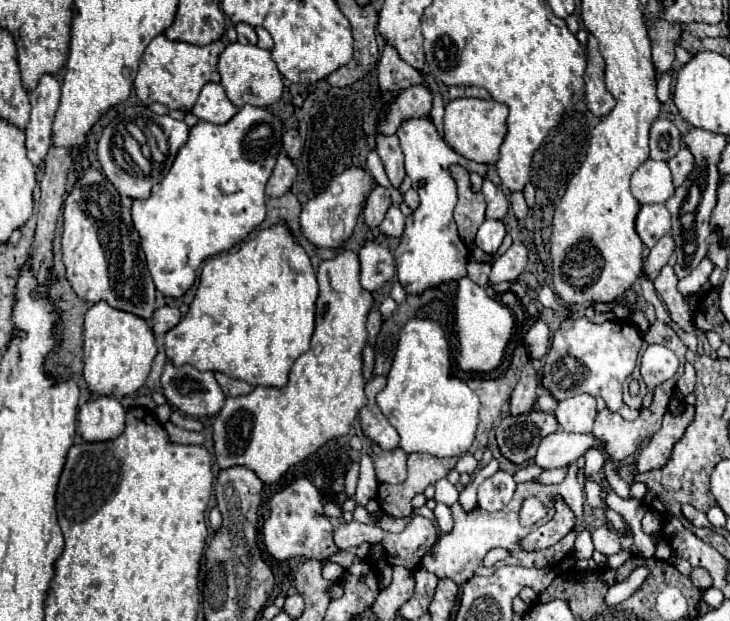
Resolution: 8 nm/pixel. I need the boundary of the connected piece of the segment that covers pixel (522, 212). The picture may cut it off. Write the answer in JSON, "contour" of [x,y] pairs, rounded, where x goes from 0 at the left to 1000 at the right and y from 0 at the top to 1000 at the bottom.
{"contour":[[[700,311],[700,333],[703,333],[703,343],[705,343],[705,349],[714,356],[714,353],[719,353],[719,346],[722,346],[722,330],[719,330],[719,320],[716,320],[716,311]]]}

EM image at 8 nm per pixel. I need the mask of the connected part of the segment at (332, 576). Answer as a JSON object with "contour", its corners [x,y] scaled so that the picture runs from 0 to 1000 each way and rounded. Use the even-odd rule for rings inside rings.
{"contour":[[[448,907],[445,913],[442,913],[442,929],[445,932],[451,932],[451,936],[464,936],[467,929],[470,929],[470,913],[467,910],[462,910],[462,907]]]}

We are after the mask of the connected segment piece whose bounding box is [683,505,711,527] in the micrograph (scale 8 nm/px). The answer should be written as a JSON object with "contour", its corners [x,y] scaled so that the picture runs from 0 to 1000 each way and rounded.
{"contour":[[[936,813],[936,829],[949,842],[949,845],[963,845],[963,849],[974,849],[974,842],[968,839],[968,829],[955,823],[952,816],[947,813]]]}

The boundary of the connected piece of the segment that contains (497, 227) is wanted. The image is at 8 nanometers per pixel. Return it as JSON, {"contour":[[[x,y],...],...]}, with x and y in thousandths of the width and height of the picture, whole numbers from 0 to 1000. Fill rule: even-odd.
{"contour":[[[667,353],[667,356],[662,356],[662,362],[653,372],[651,395],[656,401],[662,401],[664,407],[678,407],[686,395],[689,382],[692,382],[692,362],[686,356]]]}

